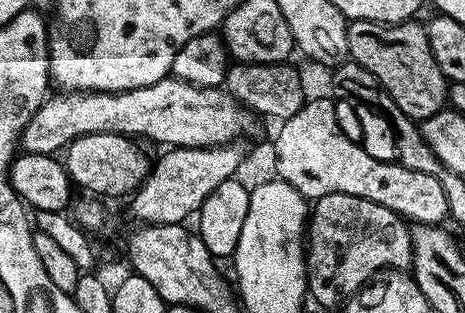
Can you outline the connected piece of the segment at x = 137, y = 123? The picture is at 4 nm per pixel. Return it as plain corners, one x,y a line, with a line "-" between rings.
172,75
159,79
159,83
151,83
147,87
135,87
118,93
91,93
88,91
61,91
58,97
50,96
41,104
39,111
31,115
25,130
19,138
19,145
26,153
48,153
57,155
66,145
75,139
92,133
118,133
124,137
158,141
161,147
175,149
202,149
212,145
228,145
236,142
237,137
249,133
253,129
255,114
242,101
232,97
228,89
218,87
199,87
195,83
187,83

